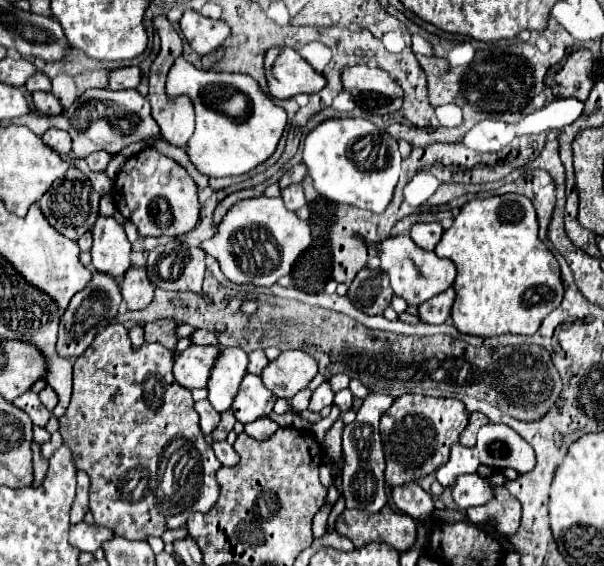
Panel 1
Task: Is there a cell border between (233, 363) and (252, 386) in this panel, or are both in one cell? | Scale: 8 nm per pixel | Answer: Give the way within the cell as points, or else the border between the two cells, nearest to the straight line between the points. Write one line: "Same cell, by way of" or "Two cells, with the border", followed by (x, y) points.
Two cells, with the border (231, 409), (233, 399), (235, 399), (236, 392), (240, 387), (240, 382), (243, 382), (244, 376), (247, 373)

